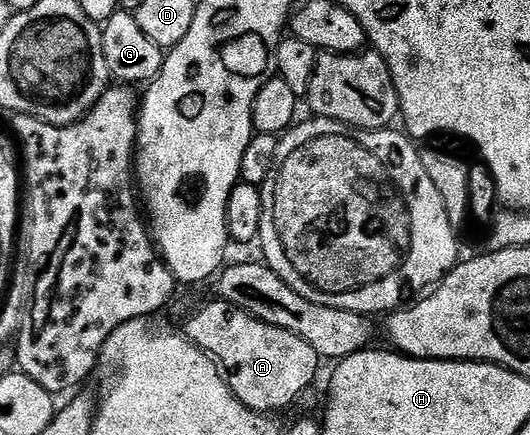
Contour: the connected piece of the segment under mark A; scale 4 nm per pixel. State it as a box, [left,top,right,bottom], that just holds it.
[183,298,323,414]

